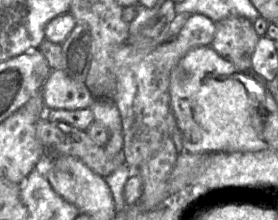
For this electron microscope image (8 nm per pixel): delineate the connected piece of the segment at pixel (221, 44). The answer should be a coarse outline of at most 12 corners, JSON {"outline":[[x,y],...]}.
{"outline":[[253,20],[216,22],[210,46],[251,72],[258,41]]}

